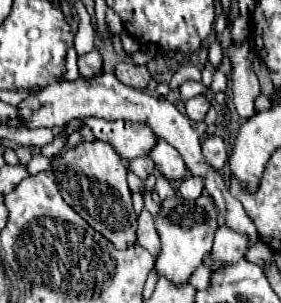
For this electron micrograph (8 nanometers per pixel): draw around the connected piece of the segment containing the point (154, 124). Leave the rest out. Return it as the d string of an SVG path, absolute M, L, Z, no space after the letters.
M102 74L98 78L80 78L76 82L58 82L58 84L50 84L46 86L42 92L26 98L24 102L18 104L18 110L22 114L22 118L26 118L26 128L40 128L40 126L64 126L70 118L88 118L88 116L96 116L96 118L104 118L104 120L130 120L130 122L144 122L148 124L160 138L164 138L168 144L172 144L180 156L184 158L188 170L192 176L198 176L204 180L204 190L212 196L218 212L224 216L226 226L232 228L234 232L240 232L248 238L248 244L254 246L260 238L258 238L258 230L254 226L254 222L250 220L250 216L246 214L242 202L238 198L234 198L220 172L214 170L202 154L198 154L200 150L200 136L198 132L190 126L190 120L176 110L174 104L170 104L166 98L156 98L156 96L148 96L142 90L130 88L126 84L122 84L120 80L116 80L116 76L111 74Z

